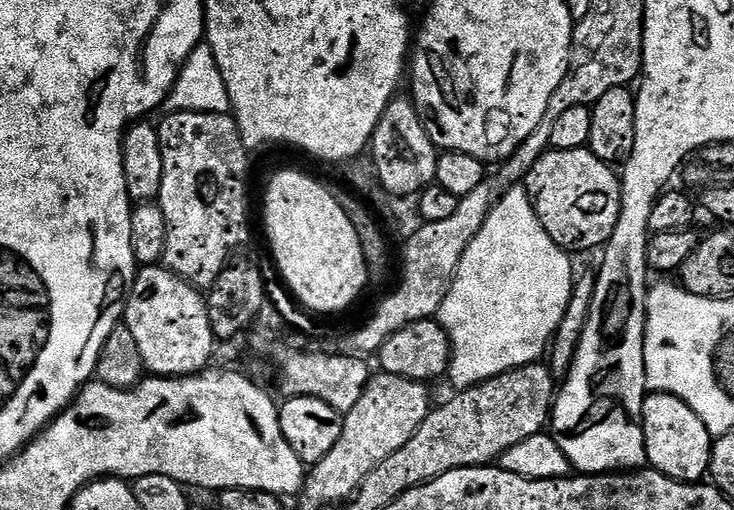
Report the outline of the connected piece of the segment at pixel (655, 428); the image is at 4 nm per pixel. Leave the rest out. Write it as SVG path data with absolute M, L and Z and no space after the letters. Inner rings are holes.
M649 391L644 397L640 419L644 425L644 445L648 464L675 480L700 482L709 475L714 438L706 430L702 418L669 392Z

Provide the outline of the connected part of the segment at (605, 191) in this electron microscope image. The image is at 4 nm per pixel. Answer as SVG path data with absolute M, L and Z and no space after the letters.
M587 147L549 150L534 162L526 177L528 197L538 222L558 247L569 253L599 249L608 243L620 213L620 181Z

